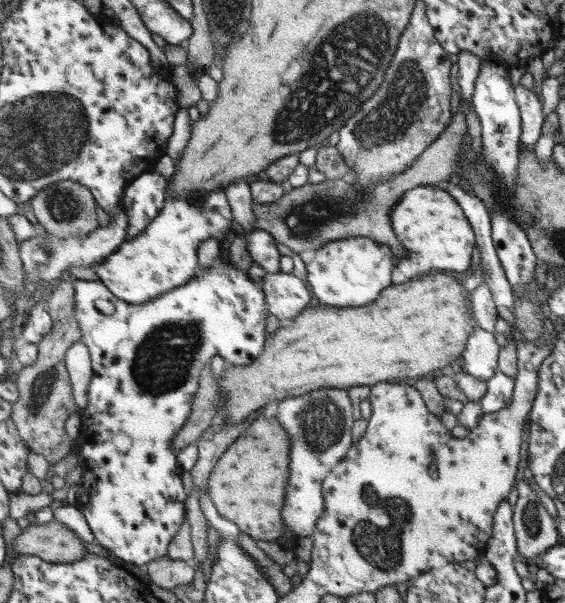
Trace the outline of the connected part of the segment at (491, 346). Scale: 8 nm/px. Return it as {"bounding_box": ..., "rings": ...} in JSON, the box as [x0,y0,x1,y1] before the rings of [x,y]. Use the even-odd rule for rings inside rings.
{"bounding_box":[456,323,504,382],"rings":[[[504,323],[494,324],[495,332],[482,330],[476,327],[474,332],[466,339],[464,350],[460,354],[458,362],[462,367],[456,368],[478,381],[486,382],[497,371],[498,345],[494,334],[504,334]]]}

